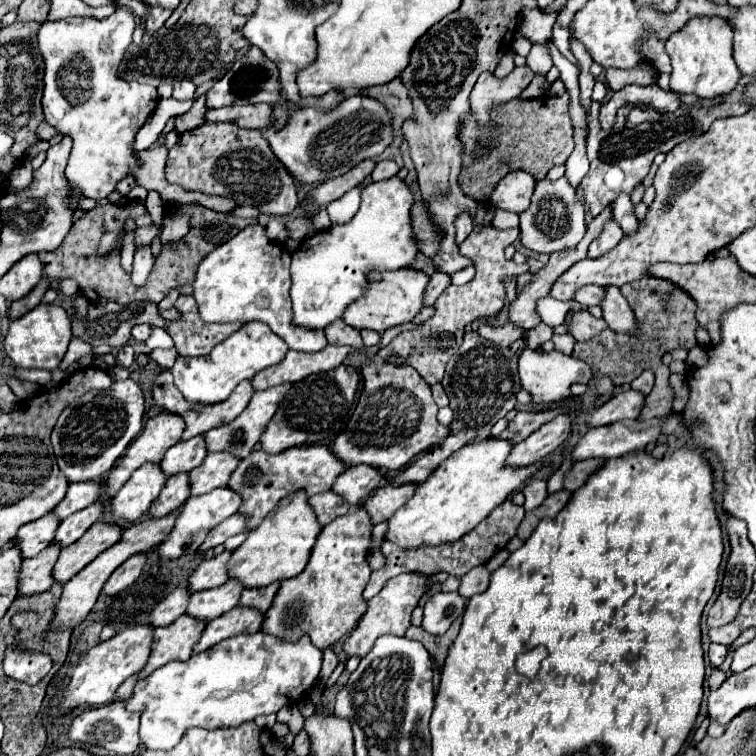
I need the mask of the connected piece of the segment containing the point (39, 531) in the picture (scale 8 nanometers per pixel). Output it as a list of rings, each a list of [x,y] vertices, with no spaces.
[[[48,512],[48,516],[42,516],[32,524],[24,524],[16,534],[16,542],[22,548],[22,556],[32,558],[40,550],[44,550],[54,540],[58,526],[60,520],[56,520],[54,512]]]

